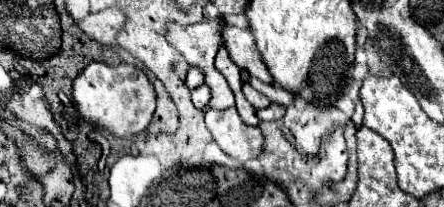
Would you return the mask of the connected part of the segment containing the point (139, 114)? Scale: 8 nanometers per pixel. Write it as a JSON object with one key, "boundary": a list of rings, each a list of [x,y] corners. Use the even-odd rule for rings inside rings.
{"boundary":[[[90,63],[74,79],[72,103],[84,123],[106,129],[114,137],[128,137],[146,131],[156,109],[156,93],[142,69],[136,65],[120,63],[116,67],[108,67],[106,63]]]}

